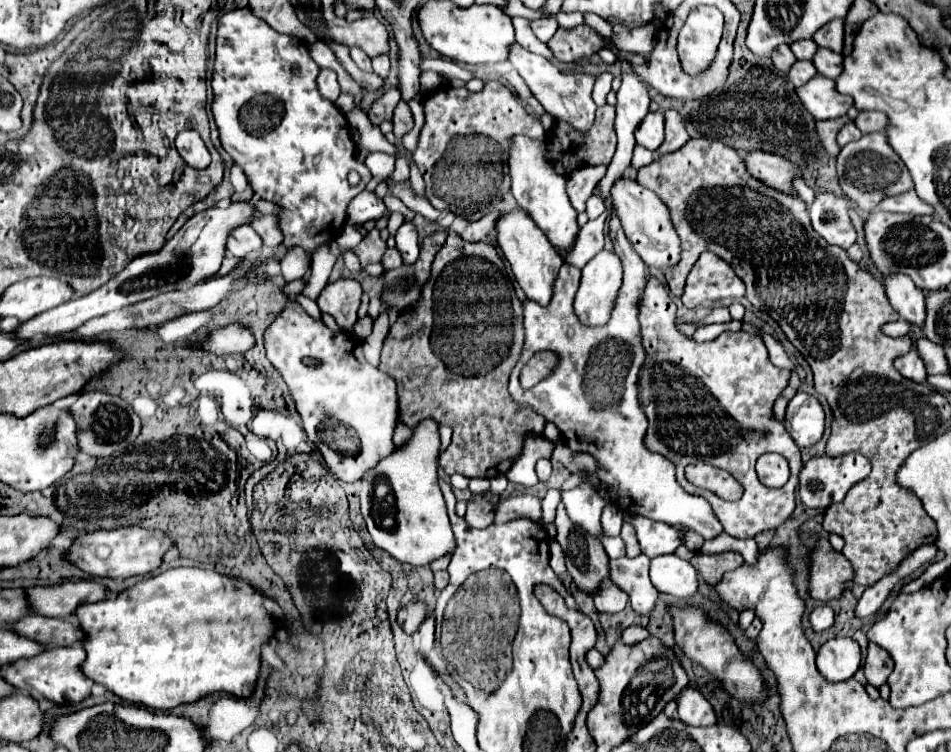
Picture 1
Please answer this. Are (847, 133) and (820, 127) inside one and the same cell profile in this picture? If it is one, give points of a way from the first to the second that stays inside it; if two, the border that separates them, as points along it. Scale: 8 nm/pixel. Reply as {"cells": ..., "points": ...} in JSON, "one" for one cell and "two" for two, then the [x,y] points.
{"cells":"two","points":[[841,147],[837,144],[836,141],[837,134],[844,125],[847,125],[851,121]]}

